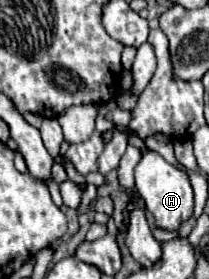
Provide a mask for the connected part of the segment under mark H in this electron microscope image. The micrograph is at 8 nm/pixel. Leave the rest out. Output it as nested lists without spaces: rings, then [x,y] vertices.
[[[148,151],[142,155],[140,163],[136,165],[136,189],[146,205],[146,211],[154,219],[154,225],[166,231],[176,231],[184,221],[192,217],[192,187],[184,171],[170,165],[164,157],[160,157],[154,151]]]

